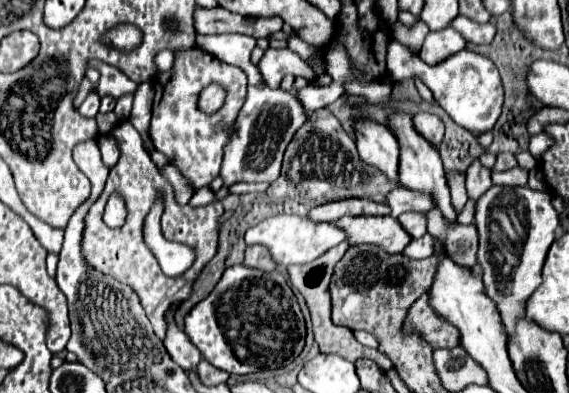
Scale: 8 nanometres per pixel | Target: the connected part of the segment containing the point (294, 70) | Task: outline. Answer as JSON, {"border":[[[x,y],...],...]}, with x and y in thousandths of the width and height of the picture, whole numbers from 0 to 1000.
{"border":[[[469,122],[455,158],[455,173],[459,173],[455,183],[473,224],[487,224],[490,209],[497,204],[497,193],[504,193],[504,188],[533,193],[533,198],[540,198],[543,214],[550,214],[557,204],[550,173],[536,153],[529,153],[525,137],[518,137],[508,122],[494,122],[494,127]]]}

